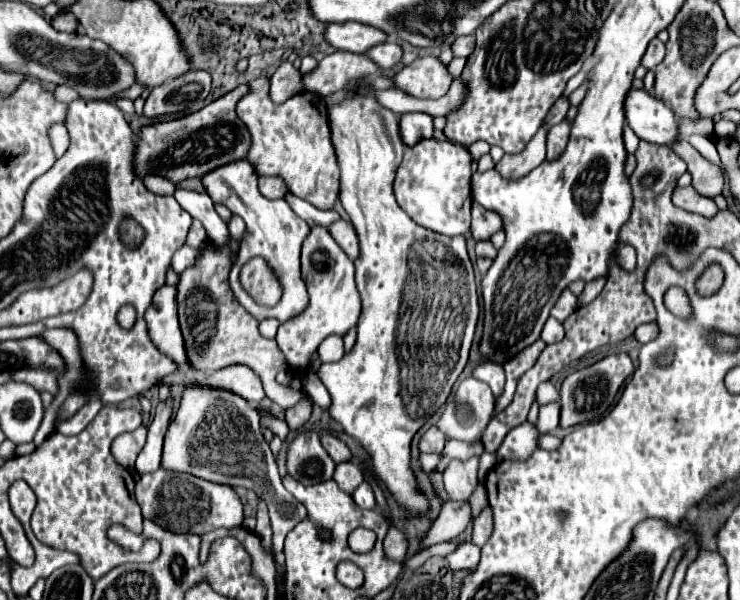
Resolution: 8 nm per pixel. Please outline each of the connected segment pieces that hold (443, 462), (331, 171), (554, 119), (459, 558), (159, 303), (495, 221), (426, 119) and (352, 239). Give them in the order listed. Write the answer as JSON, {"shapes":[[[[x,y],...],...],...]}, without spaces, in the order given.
{"shapes":[[[[448,438],[446,440],[446,446],[442,450],[442,458],[438,462],[438,466],[434,468],[434,472],[444,472],[446,466],[452,462],[452,460],[468,460],[472,456],[480,456],[480,452],[484,450],[482,442],[462,442],[462,440],[452,440]]],[[[266,78],[252,80],[248,94],[236,104],[236,114],[252,138],[246,160],[258,176],[280,176],[292,194],[320,210],[330,210],[338,198],[338,162],[330,138],[326,100],[318,94],[296,94],[284,104],[274,104],[268,90]]],[[[562,96],[562,98],[556,100],[556,104],[550,108],[550,112],[548,112],[548,116],[546,116],[546,126],[552,128],[552,126],[560,124],[560,122],[566,118],[566,112],[568,112],[568,98]]],[[[464,542],[454,552],[450,552],[446,560],[452,570],[474,570],[480,560],[480,548],[472,542]]],[[[164,286],[156,292],[154,304],[144,314],[152,342],[162,348],[166,356],[172,356],[178,366],[188,366],[184,360],[184,339],[179,325],[176,286]]],[[[472,204],[472,236],[476,240],[490,240],[494,232],[502,228],[502,216],[498,212],[486,210],[480,204]]],[[[404,114],[400,118],[400,138],[406,146],[414,146],[420,140],[432,138],[432,116],[428,114]]],[[[338,220],[334,222],[330,228],[330,234],[332,238],[338,242],[338,246],[352,258],[356,260],[360,256],[360,246],[358,246],[358,236],[356,236],[356,230],[350,222],[346,220]]]]}

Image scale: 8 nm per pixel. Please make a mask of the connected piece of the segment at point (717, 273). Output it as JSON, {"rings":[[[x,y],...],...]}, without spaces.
{"rings":[[[718,264],[710,265],[696,282],[697,292],[707,296],[720,289],[724,281],[724,273]]]}

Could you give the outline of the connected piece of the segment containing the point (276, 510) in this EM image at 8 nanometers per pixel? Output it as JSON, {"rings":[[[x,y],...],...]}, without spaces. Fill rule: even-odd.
{"rings":[[[198,386],[186,388],[178,414],[174,422],[170,422],[164,438],[162,468],[170,472],[188,472],[234,488],[244,486],[254,490],[262,500],[266,500],[272,522],[272,548],[276,554],[284,550],[286,534],[308,516],[306,508],[282,486],[272,450],[262,436],[258,412],[244,398],[226,390],[210,390]],[[186,438],[202,438],[200,448],[196,448],[194,440]]]}

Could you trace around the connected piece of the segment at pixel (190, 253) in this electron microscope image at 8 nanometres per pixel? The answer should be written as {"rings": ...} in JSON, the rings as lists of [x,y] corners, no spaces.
{"rings":[[[184,244],[180,250],[176,250],[176,254],[174,254],[174,258],[172,258],[172,268],[174,268],[174,272],[180,274],[180,272],[184,272],[186,268],[192,268],[192,266],[196,264],[196,260],[202,256],[204,246],[206,246],[206,244],[202,244],[202,246],[196,250],[196,248],[190,248],[190,246]]]}

